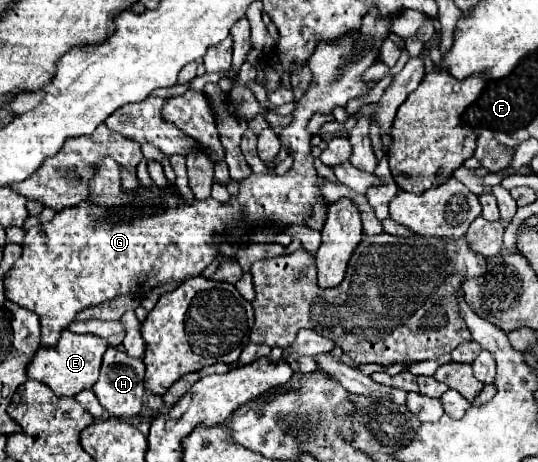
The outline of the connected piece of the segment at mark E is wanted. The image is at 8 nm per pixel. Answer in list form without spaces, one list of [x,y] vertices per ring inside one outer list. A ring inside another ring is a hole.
[[[62,331],[56,347],[40,347],[36,351],[32,363],[28,365],[28,377],[48,385],[60,397],[74,397],[96,383],[104,351],[106,347],[104,343],[100,343],[100,339],[96,339],[96,335],[76,335],[72,331]]]

